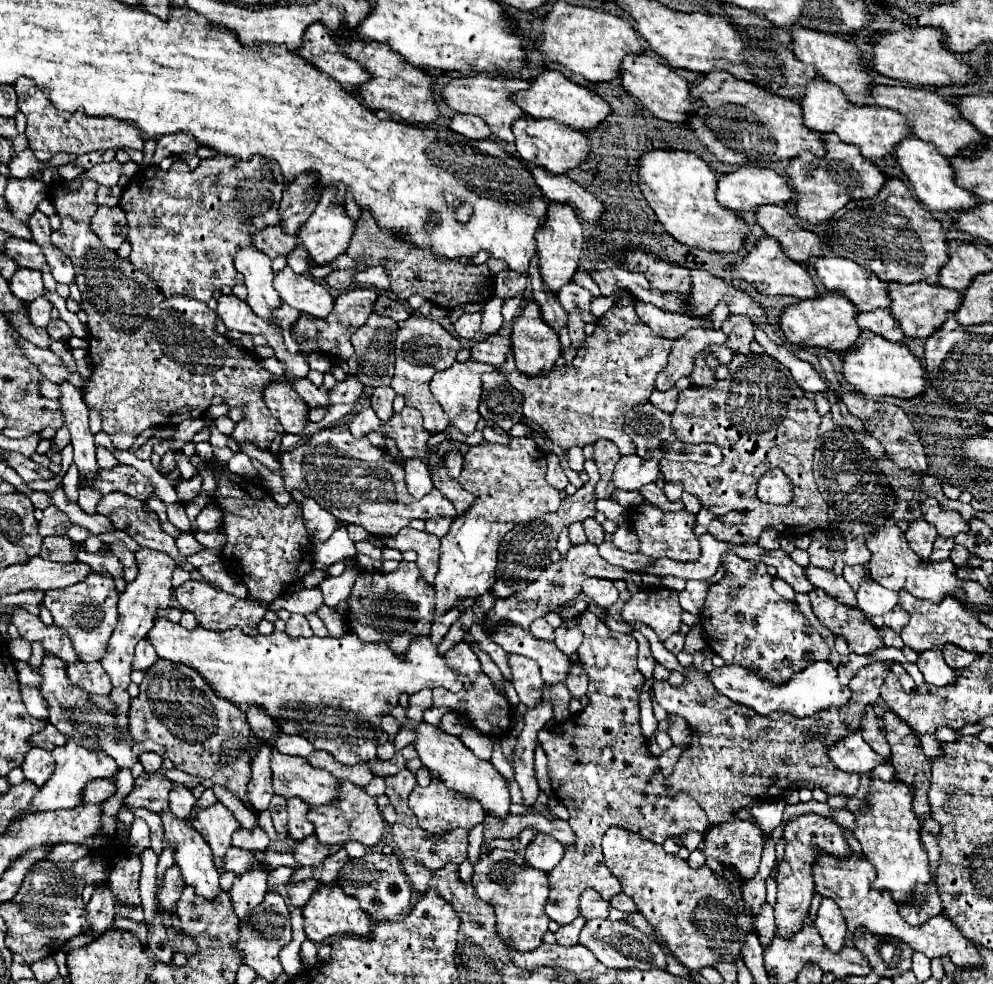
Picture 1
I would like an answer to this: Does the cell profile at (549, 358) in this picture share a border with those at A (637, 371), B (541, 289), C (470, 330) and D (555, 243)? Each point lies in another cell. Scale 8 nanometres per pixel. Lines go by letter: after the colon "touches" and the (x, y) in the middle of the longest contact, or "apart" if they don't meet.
A: touches (525, 373)
B: touches (542, 319)
C: apart
D: apart

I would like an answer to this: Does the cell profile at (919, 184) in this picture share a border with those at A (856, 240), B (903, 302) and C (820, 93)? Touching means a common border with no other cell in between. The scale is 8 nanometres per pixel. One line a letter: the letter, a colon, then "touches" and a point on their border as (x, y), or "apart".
A: touches (920, 201)
B: apart
C: touches (897, 143)

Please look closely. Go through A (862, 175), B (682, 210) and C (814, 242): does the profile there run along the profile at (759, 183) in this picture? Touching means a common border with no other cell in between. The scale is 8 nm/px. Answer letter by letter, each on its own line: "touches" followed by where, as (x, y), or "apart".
A: touches (790, 186)
B: touches (717, 200)
C: touches (769, 204)

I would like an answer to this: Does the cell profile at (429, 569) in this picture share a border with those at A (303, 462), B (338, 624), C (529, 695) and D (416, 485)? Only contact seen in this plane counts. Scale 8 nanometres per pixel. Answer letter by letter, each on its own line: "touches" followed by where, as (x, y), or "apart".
A: touches (397, 533)
B: apart
C: apart
D: apart

